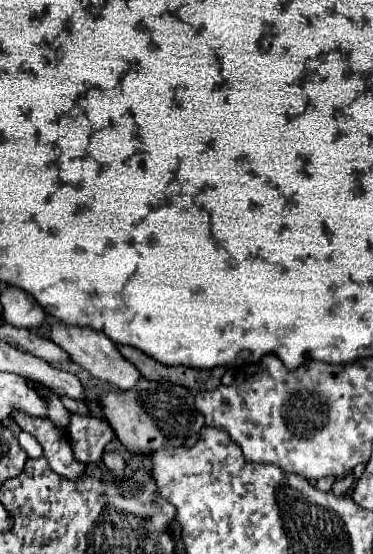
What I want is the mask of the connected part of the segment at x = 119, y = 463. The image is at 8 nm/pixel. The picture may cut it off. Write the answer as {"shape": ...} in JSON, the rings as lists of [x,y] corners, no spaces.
{"shape":[[[104,451],[102,460],[114,472],[115,476],[124,476],[125,461],[120,454],[115,451]]]}

